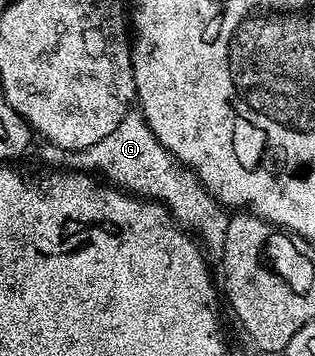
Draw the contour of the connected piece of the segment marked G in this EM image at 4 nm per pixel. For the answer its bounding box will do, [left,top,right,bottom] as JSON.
[66,110,229,265]

